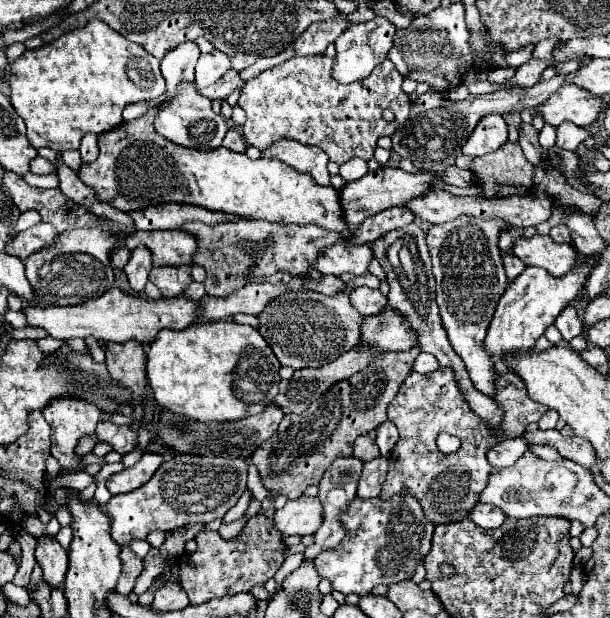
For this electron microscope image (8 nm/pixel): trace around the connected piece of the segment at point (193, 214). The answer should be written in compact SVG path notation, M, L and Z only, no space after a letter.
M160 203L140 211L130 211L136 229L176 229L186 221L202 221L206 225L238 221L234 215L222 215L220 211L210 211L206 207L194 207L186 203Z

